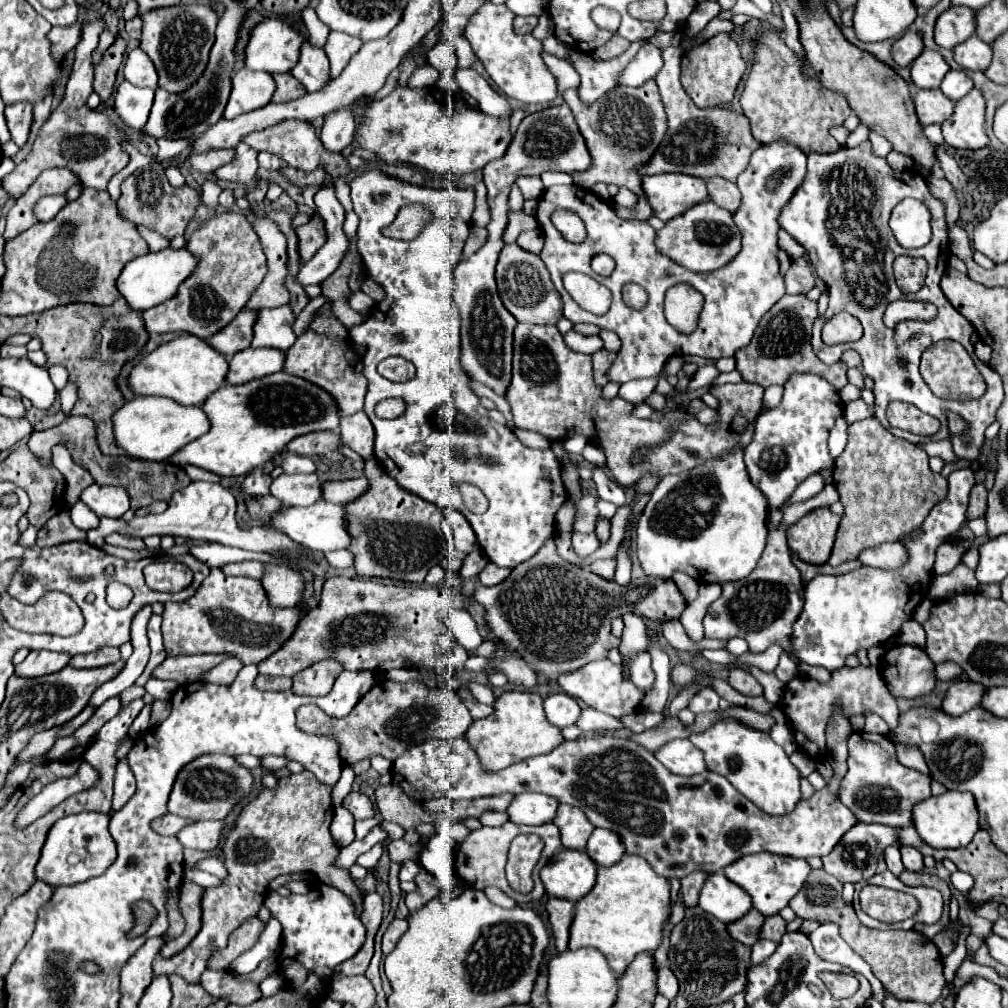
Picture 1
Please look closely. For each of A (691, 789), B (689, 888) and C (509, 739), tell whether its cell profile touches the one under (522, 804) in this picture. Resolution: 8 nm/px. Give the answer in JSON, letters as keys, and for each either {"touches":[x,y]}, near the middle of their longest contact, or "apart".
{"A":{"touches":[539,793]},"B":"apart","C":"apart"}

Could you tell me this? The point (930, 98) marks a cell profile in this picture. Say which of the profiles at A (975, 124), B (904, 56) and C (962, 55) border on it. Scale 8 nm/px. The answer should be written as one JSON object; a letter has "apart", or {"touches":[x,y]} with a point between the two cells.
{"A":{"touches":[951,114]},"B":"apart","C":"apart"}

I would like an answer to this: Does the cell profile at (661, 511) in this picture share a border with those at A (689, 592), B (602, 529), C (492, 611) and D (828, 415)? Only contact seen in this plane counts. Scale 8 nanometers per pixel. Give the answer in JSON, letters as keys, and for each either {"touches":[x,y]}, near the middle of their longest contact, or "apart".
{"A":{"touches":[685,573]},"B":"apart","C":{"touches":[655,576]},"D":{"touches":[753,482]}}

